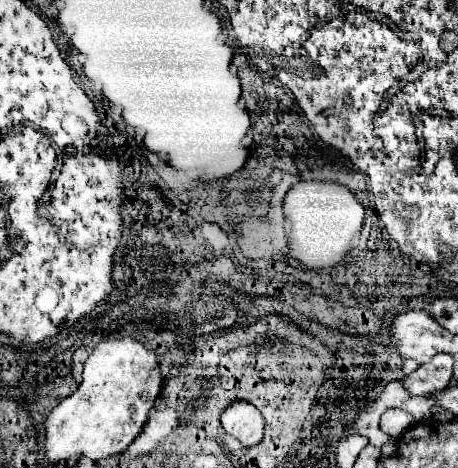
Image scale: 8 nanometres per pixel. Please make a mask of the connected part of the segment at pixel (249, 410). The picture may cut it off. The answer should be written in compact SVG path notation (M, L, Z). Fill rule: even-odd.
M248 401L230 403L224 409L220 421L224 431L236 437L244 447L254 447L262 441L262 435L264 435L262 413Z

